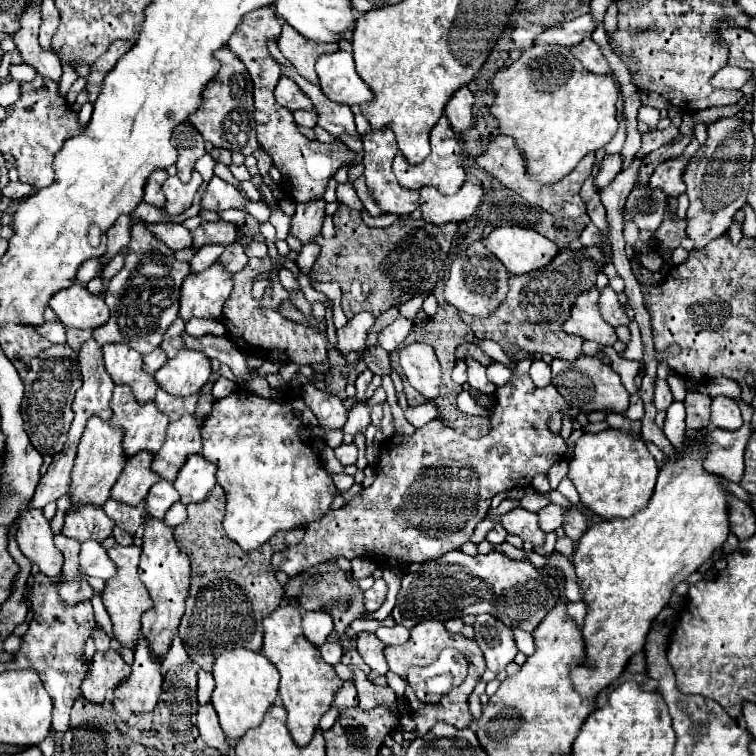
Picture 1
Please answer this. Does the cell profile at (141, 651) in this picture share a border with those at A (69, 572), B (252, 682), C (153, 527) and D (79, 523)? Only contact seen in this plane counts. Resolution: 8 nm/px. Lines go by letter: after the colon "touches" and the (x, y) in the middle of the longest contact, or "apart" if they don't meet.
A: apart
B: apart
C: touches (152, 646)
D: apart

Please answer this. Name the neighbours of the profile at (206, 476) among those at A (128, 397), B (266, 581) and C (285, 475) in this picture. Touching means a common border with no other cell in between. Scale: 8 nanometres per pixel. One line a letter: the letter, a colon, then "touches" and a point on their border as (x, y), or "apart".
A: apart
B: touches (205, 498)
C: touches (214, 465)

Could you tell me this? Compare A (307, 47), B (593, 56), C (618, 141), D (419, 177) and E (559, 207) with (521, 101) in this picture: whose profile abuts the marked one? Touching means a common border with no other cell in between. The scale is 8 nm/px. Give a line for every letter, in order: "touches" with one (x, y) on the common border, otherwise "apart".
A: apart
B: touches (583, 64)
C: touches (617, 128)
D: apart
E: touches (528, 167)

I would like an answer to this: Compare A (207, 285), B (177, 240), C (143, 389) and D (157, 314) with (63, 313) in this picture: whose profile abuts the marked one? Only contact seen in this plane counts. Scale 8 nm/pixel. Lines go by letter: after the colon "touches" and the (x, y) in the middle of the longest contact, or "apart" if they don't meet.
A: apart
B: apart
C: apart
D: touches (109, 312)

